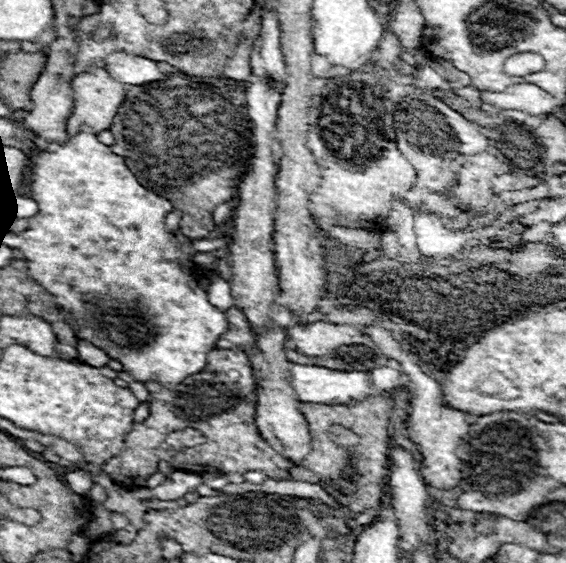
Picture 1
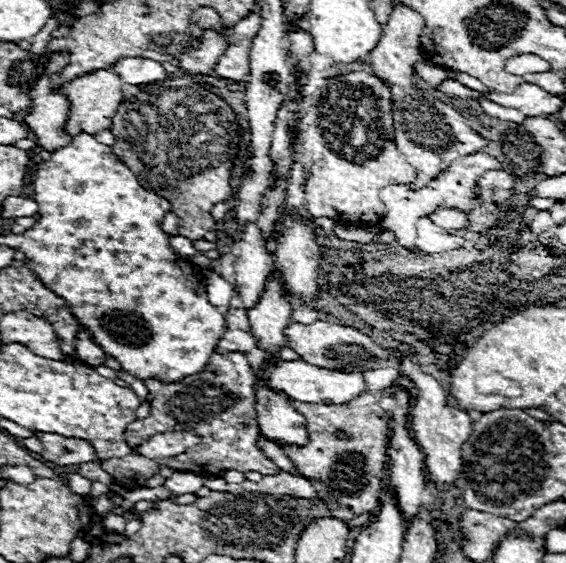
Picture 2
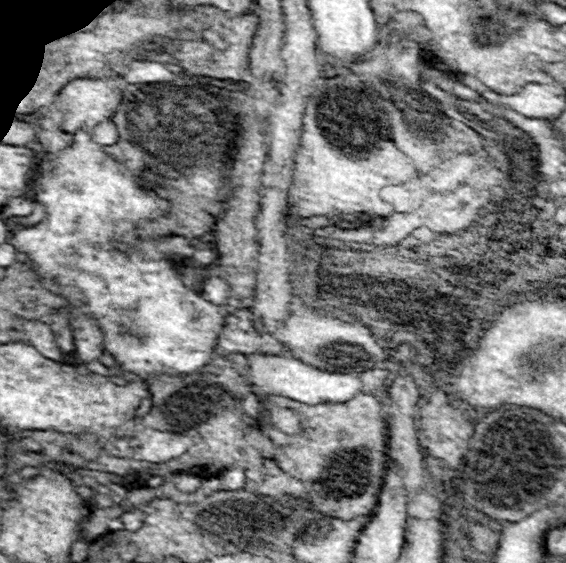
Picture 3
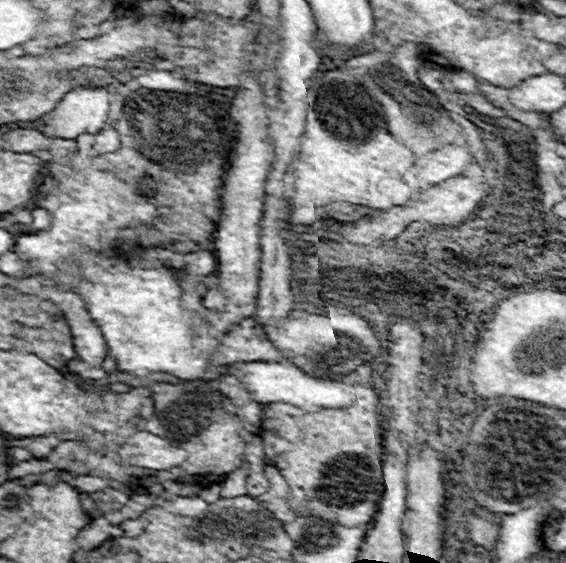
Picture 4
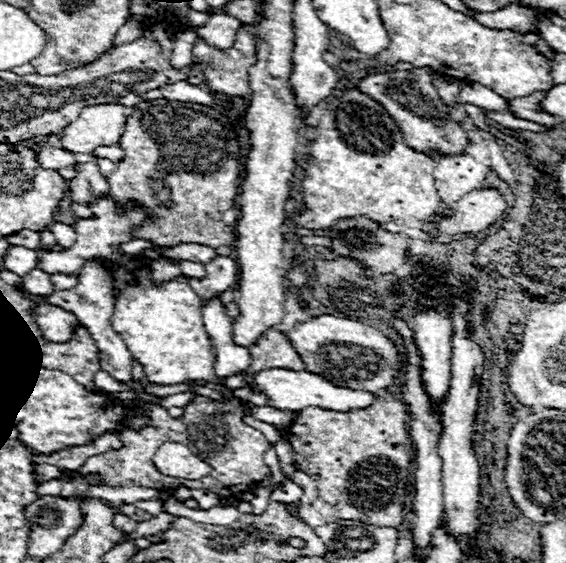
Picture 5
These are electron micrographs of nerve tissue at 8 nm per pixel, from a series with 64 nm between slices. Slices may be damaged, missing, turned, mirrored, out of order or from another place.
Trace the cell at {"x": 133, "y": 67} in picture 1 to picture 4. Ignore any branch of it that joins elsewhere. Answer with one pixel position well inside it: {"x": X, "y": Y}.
{"x": 155, "y": 80}

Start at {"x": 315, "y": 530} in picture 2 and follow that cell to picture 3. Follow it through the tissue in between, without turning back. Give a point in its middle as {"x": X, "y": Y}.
{"x": 321, "y": 541}

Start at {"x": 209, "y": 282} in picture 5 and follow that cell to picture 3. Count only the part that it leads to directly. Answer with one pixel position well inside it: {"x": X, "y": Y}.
{"x": 203, "y": 257}

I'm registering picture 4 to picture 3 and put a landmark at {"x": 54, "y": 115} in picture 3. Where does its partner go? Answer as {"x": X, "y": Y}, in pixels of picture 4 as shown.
{"x": 56, "y": 122}

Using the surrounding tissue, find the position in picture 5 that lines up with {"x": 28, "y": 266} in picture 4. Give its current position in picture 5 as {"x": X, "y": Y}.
{"x": 50, "y": 282}

